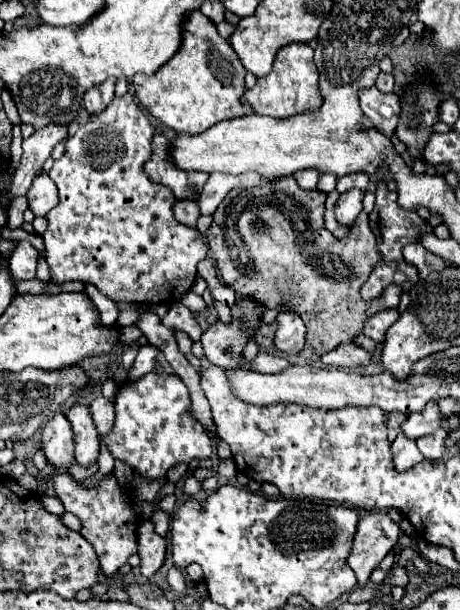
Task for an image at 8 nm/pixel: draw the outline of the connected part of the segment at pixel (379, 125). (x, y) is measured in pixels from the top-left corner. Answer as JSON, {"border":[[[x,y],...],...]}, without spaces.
{"border":[[[376,87],[360,89],[360,109],[372,119],[374,127],[384,135],[392,137],[400,117],[400,99],[396,93],[382,93]]]}

